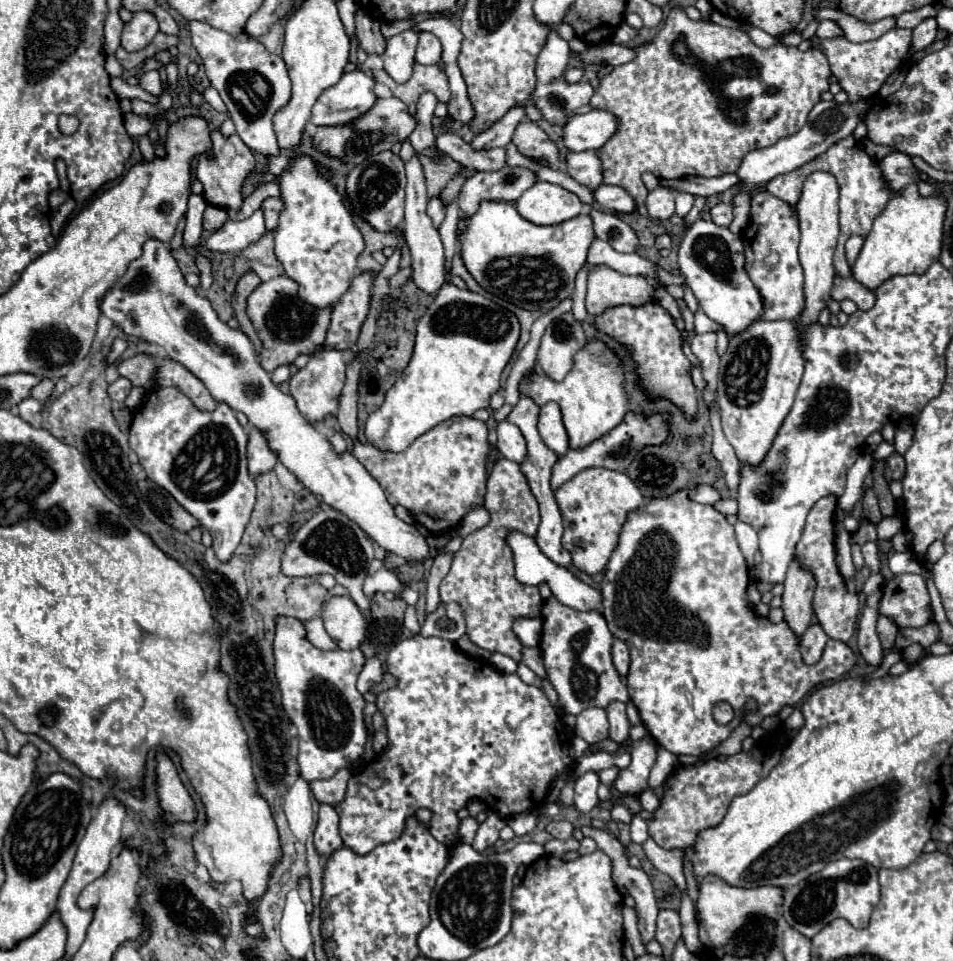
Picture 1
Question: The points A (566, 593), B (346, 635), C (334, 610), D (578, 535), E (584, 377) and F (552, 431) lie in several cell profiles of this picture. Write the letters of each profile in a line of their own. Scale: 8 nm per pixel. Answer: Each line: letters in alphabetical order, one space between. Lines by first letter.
A
B C
D
E
F

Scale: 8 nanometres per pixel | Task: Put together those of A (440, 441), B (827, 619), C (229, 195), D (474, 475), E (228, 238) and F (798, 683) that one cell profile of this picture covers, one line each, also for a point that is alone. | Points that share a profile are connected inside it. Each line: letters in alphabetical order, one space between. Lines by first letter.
A D
B
C
E
F

